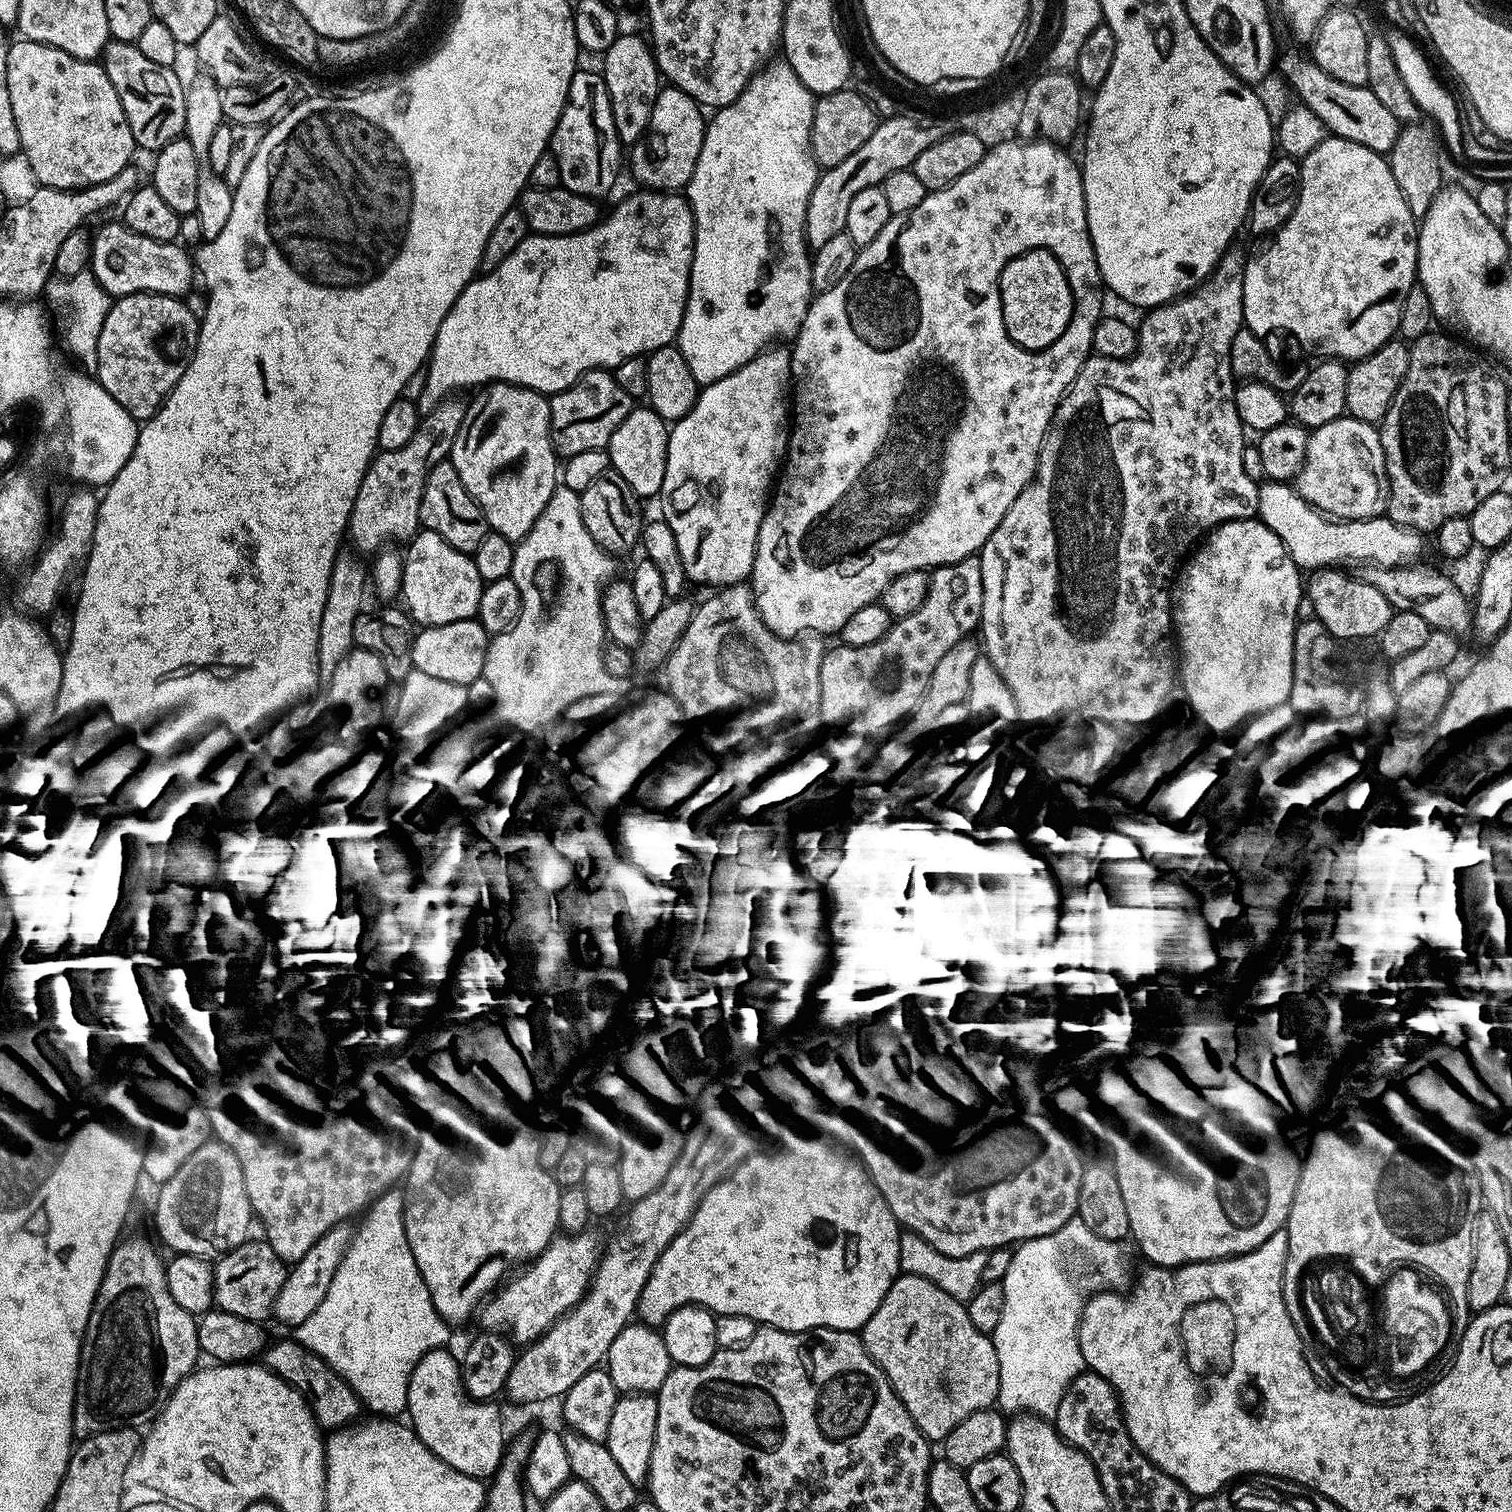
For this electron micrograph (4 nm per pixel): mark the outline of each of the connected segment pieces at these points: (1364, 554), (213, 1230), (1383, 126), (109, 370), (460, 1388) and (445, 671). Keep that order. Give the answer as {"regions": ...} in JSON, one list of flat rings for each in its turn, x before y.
{"regions":[[[1264,482,1260,484,1258,518,1286,546,1292,561,1301,570,1348,566,1353,560,1356,566,1381,564,1384,568,1398,568,1401,564,1414,564,1424,552,1425,537,1410,528,1403,528,1389,520,1387,515,1371,516,1368,520,1333,520,1317,508,1306,503,1288,482]],[[210,1138,182,1166,178,1166,178,1174,166,1183,159,1185,156,1196,156,1232,160,1235,159,1243,173,1248,173,1253,182,1256,203,1256,219,1258,224,1253,234,1250,249,1239,248,1227,254,1224,252,1203,246,1194,246,1178,242,1178,242,1166,238,1166,238,1158,219,1140]],[[1288,52,1285,56,1283,53,1279,57,1278,72,1288,79,1289,86,1300,98,1299,103,1314,112,1329,133,1358,142,1381,154,1392,151,1402,125,1390,110,1386,110,1386,106,1382,106,1382,102,1378,102,1367,85,1358,87,1338,82,1338,78,1330,78,1330,74,1321,70,1307,55,1299,56,1296,52]],[[135,292,113,299,112,309,106,316,98,337,98,368,94,375,106,394,118,402,118,406,125,408,137,422,146,421,162,407,164,399,174,390,178,378,189,371,200,337,200,326,201,321,188,309,187,303,175,296]],[[447,1347,430,1350,430,1354,426,1354,422,1358,422,1362,418,1362,418,1366,414,1366,414,1370,410,1374,406,1416,409,1416,407,1419,410,1421,410,1427,418,1439,435,1456,442,1458,442,1462,446,1462,446,1466,454,1466,454,1470,458,1470,458,1474,466,1474,475,1480,488,1482,503,1464,506,1451,506,1439,502,1434,502,1418,500,1417,501,1405,496,1402,474,1400,469,1396,468,1391,464,1389,460,1360,452,1357,448,1351]],[[479,619,446,622,446,626,420,628,417,633,412,636,410,661,415,671,461,686,471,686,475,680,483,677,490,634,482,627]]]}

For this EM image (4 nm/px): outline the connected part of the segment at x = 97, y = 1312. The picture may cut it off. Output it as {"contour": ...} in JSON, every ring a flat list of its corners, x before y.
{"contour":[[132,1236,129,1240,124,1238,113,1248,108,1259,100,1289,92,1303,88,1325,80,1342,80,1369,76,1375,76,1397,72,1407,72,1430,77,1437,97,1436,100,1432,108,1432,112,1428,123,1428,136,1422,132,1420,138,1419,147,1408,154,1407,153,1409,155,1409,157,1405,167,1400,172,1395,172,1391,197,1367,198,1361,196,1359,201,1359,202,1353,198,1342,198,1330,196,1329,197,1317,193,1313,182,1310,182,1306,178,1306,178,1302,174,1302,174,1296,170,1294,170,1288,166,1286,165,1257,162,1258,156,1253,157,1245,153,1244,148,1240,143,1240,140,1236]]}

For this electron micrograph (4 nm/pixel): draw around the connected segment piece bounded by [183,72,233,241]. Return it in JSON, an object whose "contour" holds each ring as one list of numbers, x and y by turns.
{"contour":[[200,72,190,82,187,81,184,89,186,120,183,135,193,147,198,160,198,187,195,215,199,218,200,234,203,241,218,238,233,209,233,189,223,181,221,175,216,173,209,165,210,138,214,138,214,130,225,123,222,110,221,88,215,84,207,73]]}

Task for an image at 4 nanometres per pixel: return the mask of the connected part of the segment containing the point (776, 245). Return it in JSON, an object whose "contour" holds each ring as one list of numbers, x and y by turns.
{"contour":[[787,62,769,63,761,67,753,76,752,81,742,90,742,94,733,104,727,104,719,109,716,116,707,121,702,142,702,154,698,154,698,166,694,166,694,174,690,178,686,189,688,205,694,214,694,254,692,255,692,269,690,270,690,286,688,287,688,301,682,318,680,332,676,335,675,343,678,345,682,358,686,358,686,366,690,366,690,374,694,374,697,384,703,386,713,384,726,374,746,366,759,352,763,352,780,335,795,337,799,332,802,322,808,313,808,306,814,299,812,286,812,256,808,247,808,239,804,237,806,226,806,206,810,202,810,194,816,185,818,165,812,156,812,123,817,97,794,74,794,70]]}

